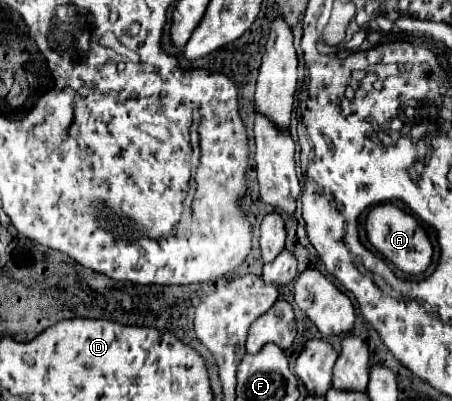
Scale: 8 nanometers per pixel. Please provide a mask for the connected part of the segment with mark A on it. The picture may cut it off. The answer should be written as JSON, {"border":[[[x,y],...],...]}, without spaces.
{"border":[[[379,204],[367,214],[367,238],[369,242],[389,260],[393,262],[401,272],[405,274],[421,274],[431,266],[433,260],[433,244],[429,240],[427,230],[421,226],[421,222],[407,214],[405,210],[393,206],[393,204]]]}

